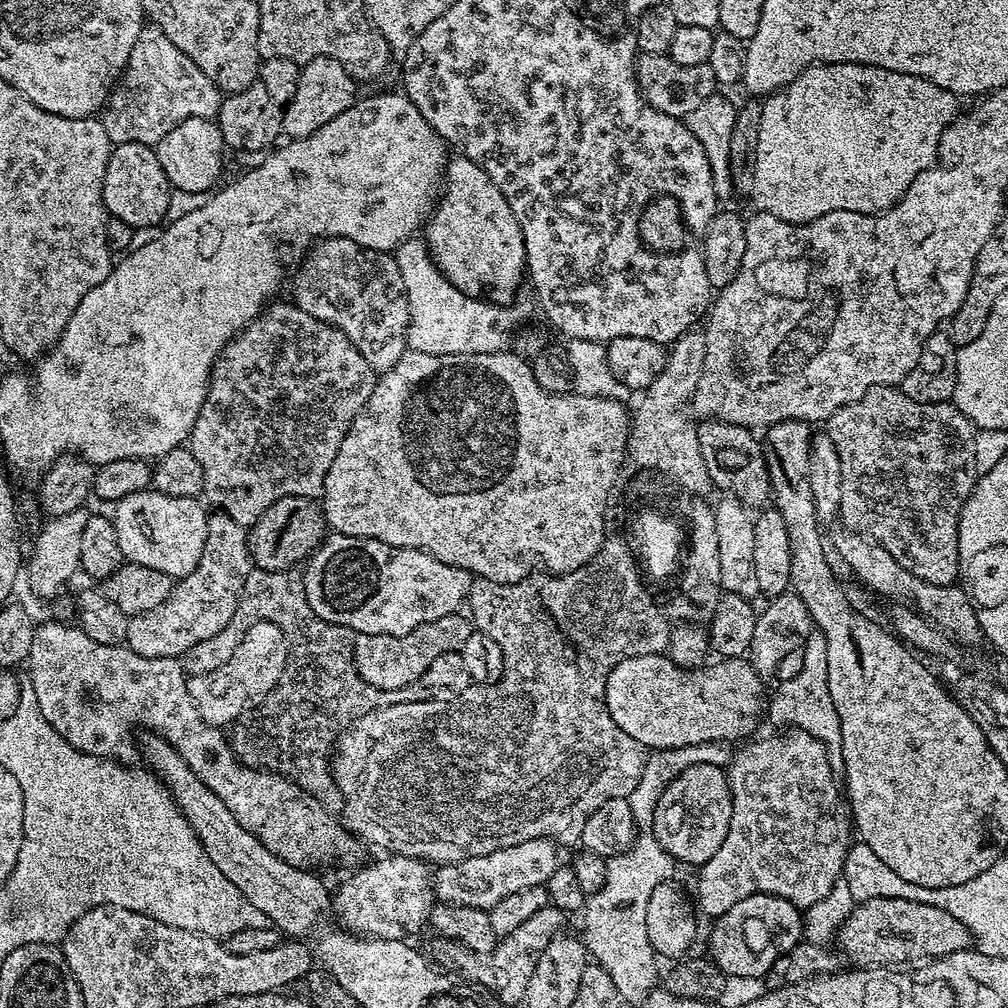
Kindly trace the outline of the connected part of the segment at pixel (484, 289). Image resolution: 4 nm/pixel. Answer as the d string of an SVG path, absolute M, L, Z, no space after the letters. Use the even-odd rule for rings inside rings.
M462 154L451 157L450 171L446 176L446 187L426 220L428 244L432 247L430 259L448 281L467 296L479 296L492 302L508 302L520 288L520 279L526 276L526 246L518 218L510 210L510 202L502 198L502 190L494 186L490 174L482 170L470 158Z

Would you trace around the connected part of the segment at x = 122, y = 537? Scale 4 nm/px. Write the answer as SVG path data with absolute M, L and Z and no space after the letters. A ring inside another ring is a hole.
M155 490L127 494L114 504L114 519L118 530L118 544L122 546L125 561L142 566L150 566L150 570L162 570L173 578L189 576L198 566L198 558L202 558L202 546L206 542L206 526L209 509L194 496L171 496Z

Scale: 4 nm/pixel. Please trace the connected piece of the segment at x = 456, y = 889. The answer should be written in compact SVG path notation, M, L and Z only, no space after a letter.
M534 838L526 842L518 842L518 846L506 846L502 850L494 850L494 854L482 854L478 858L466 858L462 862L441 864L434 872L434 896L437 901L458 906L474 906L489 909L502 898L516 894L518 890L533 888L539 884L547 885L550 874L558 867L556 860L557 845L546 838Z

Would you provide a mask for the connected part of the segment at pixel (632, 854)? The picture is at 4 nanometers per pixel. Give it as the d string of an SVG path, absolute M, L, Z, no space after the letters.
M691 744L685 748L657 748L647 753L642 778L638 778L638 786L634 786L634 790L630 790L627 797L630 802L630 814L634 814L636 837L633 838L632 845L625 852L607 857L606 880L602 884L602 888L585 899L582 909L582 917L584 916L582 943L585 953L595 963L600 964L602 970L606 970L606 974L610 974L610 982L614 982L620 999L625 1005L643 1005L645 997L657 983L657 954L651 948L646 934L646 906L655 887L673 879L677 875L676 868L678 869L677 861L672 859L672 855L660 845L658 838L654 835L654 814L658 806L658 798L662 798L666 786L670 782L674 782L674 778L678 778L678 774L682 774L682 770L695 764L711 761L713 759L712 750L711 747L703 744Z

